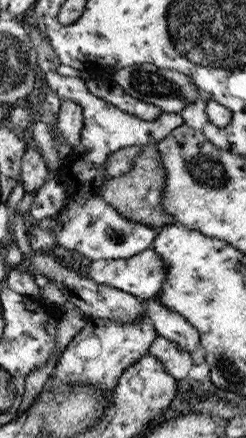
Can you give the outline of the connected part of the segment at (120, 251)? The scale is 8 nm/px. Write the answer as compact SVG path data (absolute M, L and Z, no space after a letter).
M98 195L88 196L80 202L72 200L60 214L58 226L54 229L57 245L74 250L79 260L87 262L98 259L129 259L151 249L157 237L154 228L120 217L120 213Z

